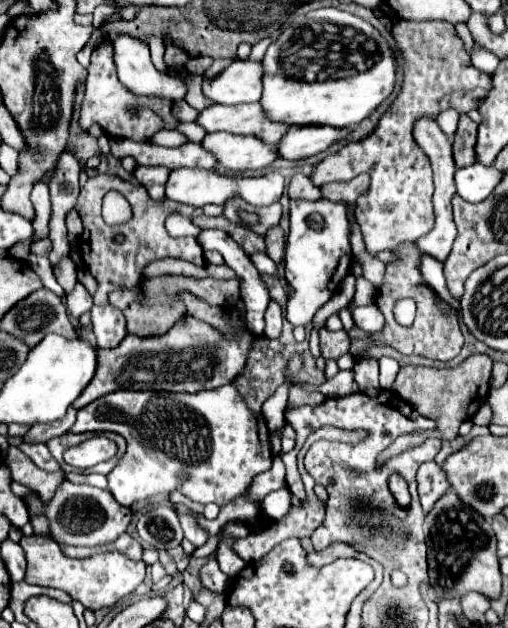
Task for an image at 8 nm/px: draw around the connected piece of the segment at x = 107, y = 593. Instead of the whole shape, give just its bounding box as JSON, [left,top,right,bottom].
[19,537,145,611]

